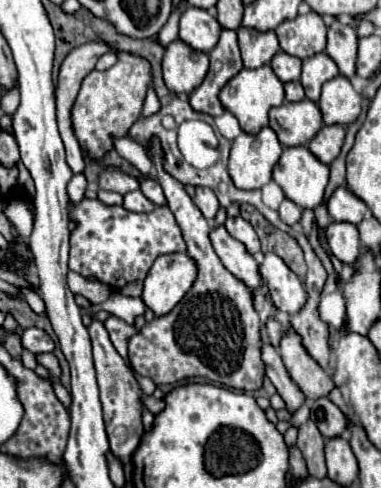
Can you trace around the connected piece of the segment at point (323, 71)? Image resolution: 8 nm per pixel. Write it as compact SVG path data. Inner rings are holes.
M320 52L318 56L310 56L302 62L302 86L306 90L306 98L312 100L312 102L318 102L320 98L320 88L324 82L336 78L340 72L338 72L338 66L334 64L334 60Z

